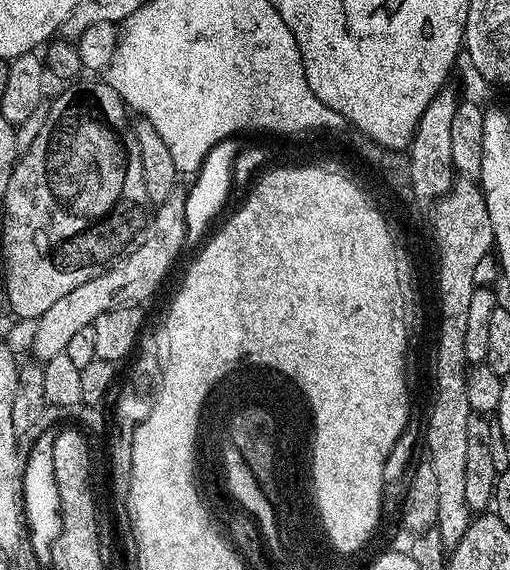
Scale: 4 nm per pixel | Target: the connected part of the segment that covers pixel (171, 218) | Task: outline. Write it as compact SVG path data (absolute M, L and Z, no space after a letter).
M174 188L164 198L159 199L154 217L146 230L146 237L139 244L132 247L127 255L115 262L102 276L94 276L94 280L86 280L86 284L78 284L78 288L62 300L57 300L40 318L35 319L36 331L32 334L33 359L46 363L54 356L64 353L66 344L81 328L92 325L102 312L108 312L119 306L136 306L144 302L164 282L168 269L176 262L180 249L186 246L186 198L185 191Z

